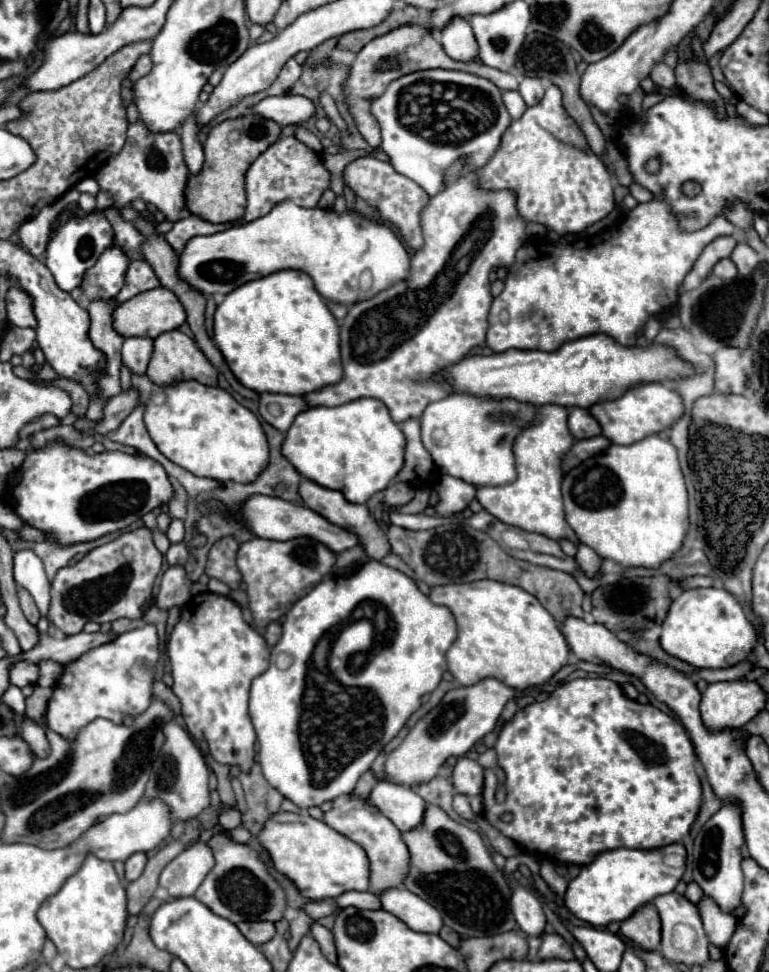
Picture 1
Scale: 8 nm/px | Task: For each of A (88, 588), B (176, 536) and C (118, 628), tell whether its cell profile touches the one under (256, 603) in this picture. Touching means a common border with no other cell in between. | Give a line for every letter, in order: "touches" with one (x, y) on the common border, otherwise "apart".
A: apart
B: apart
C: apart

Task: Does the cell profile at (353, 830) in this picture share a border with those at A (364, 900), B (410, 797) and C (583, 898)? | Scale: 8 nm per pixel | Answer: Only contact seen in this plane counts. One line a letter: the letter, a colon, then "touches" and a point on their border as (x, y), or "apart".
A: touches (374, 892)
B: touches (381, 811)
C: apart

